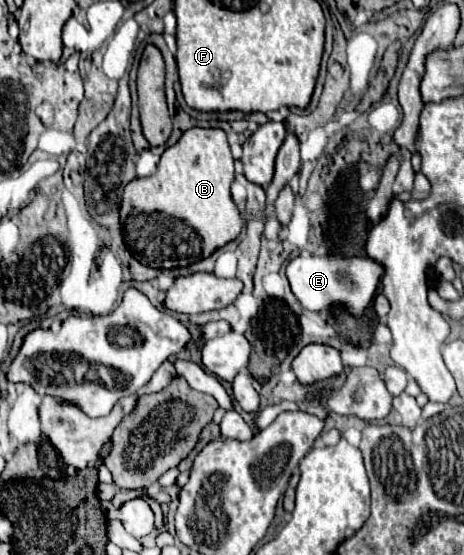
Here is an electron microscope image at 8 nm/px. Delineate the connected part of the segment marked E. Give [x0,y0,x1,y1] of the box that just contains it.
[287,252,383,316]

